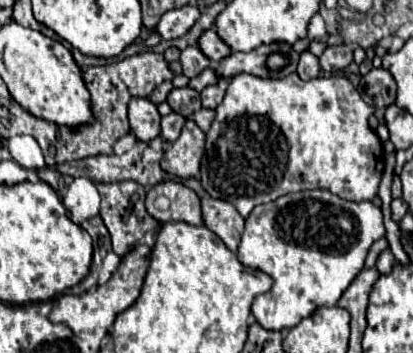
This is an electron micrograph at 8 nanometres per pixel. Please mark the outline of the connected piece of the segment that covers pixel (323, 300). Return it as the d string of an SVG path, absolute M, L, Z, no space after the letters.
M301 190L285 194L269 204L253 208L245 220L245 232L237 250L237 258L243 266L257 268L273 278L273 288L253 302L253 316L265 330L283 330L297 326L305 316L313 314L315 308L335 306L349 282L361 272L367 252L375 240L385 236L381 208L373 202L349 202L335 196L329 190Z

